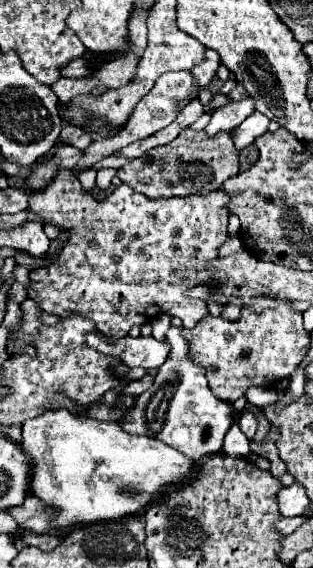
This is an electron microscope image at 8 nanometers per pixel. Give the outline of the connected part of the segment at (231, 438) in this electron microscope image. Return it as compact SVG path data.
M234 423L232 429L224 437L222 451L230 457L246 457L250 453L250 439L240 431L240 427Z

